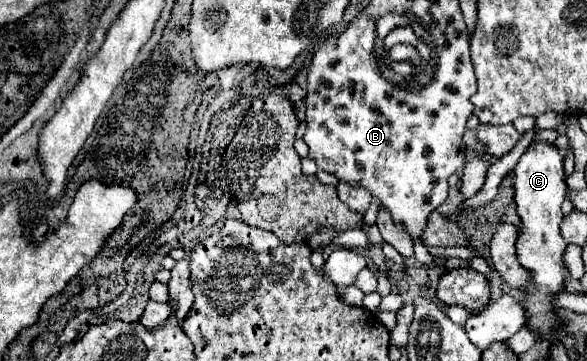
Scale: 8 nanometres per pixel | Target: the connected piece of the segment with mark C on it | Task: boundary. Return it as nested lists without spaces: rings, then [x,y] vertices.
[[[534,142],[524,152],[520,162],[514,168],[514,204],[516,212],[522,218],[522,230],[516,240],[516,254],[524,268],[534,272],[532,284],[526,290],[526,314],[530,328],[548,332],[558,326],[560,320],[554,314],[552,294],[562,290],[562,282],[568,276],[568,270],[562,262],[562,254],[566,242],[560,236],[562,222],[562,202],[566,200],[566,172],[564,172],[564,156],[550,142]]]

